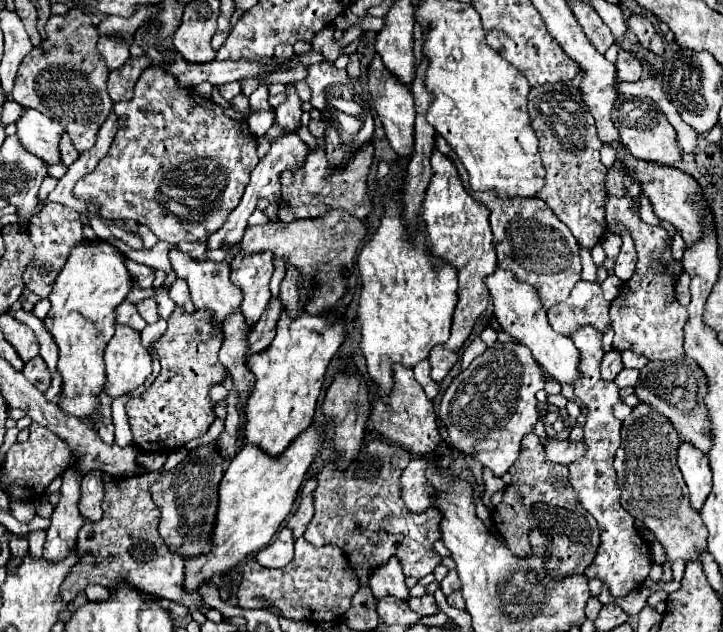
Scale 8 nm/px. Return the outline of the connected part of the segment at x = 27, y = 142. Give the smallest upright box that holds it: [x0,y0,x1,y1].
[17,108,65,164]

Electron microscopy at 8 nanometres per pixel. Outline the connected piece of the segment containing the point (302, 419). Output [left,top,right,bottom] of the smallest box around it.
[245,310,347,456]

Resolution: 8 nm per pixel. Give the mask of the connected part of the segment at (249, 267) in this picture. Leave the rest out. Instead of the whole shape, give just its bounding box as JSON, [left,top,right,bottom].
[231,252,273,324]

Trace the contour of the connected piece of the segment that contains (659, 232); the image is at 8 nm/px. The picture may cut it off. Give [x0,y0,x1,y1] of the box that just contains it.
[605,196,687,360]

